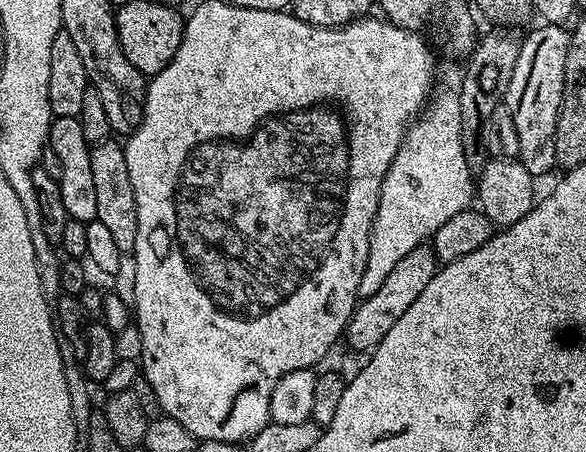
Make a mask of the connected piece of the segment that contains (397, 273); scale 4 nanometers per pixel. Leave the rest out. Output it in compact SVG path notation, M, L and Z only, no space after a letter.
M427 244L414 247L414 251L410 251L410 255L403 257L394 266L394 271L390 271L390 275L386 275L386 283L382 283L382 287L378 287L378 291L374 291L374 295L363 298L357 304L346 330L346 341L348 337L349 347L365 349L365 351L375 349L379 341L386 335L386 331L390 331L390 327L394 327L394 323L398 323L398 319L402 319L406 307L410 307L410 303L414 303L414 299L418 299L418 295L422 295L426 283L430 283L430 279L434 279L437 268L436 254Z

